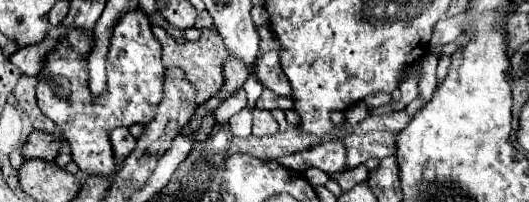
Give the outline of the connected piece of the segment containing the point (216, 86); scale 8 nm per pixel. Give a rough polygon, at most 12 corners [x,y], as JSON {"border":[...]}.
{"border":[[161,27],[163,65],[177,65],[197,89],[197,103],[223,85],[227,49],[203,29],[197,43],[177,45]]}

